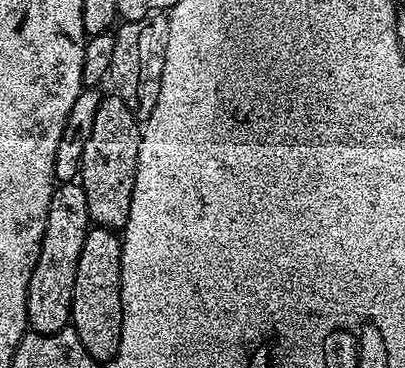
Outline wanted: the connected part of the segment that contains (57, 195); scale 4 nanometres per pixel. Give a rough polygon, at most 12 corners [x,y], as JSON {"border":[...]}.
{"border":[[80,182],[53,189],[28,327],[70,327],[91,221]]}

